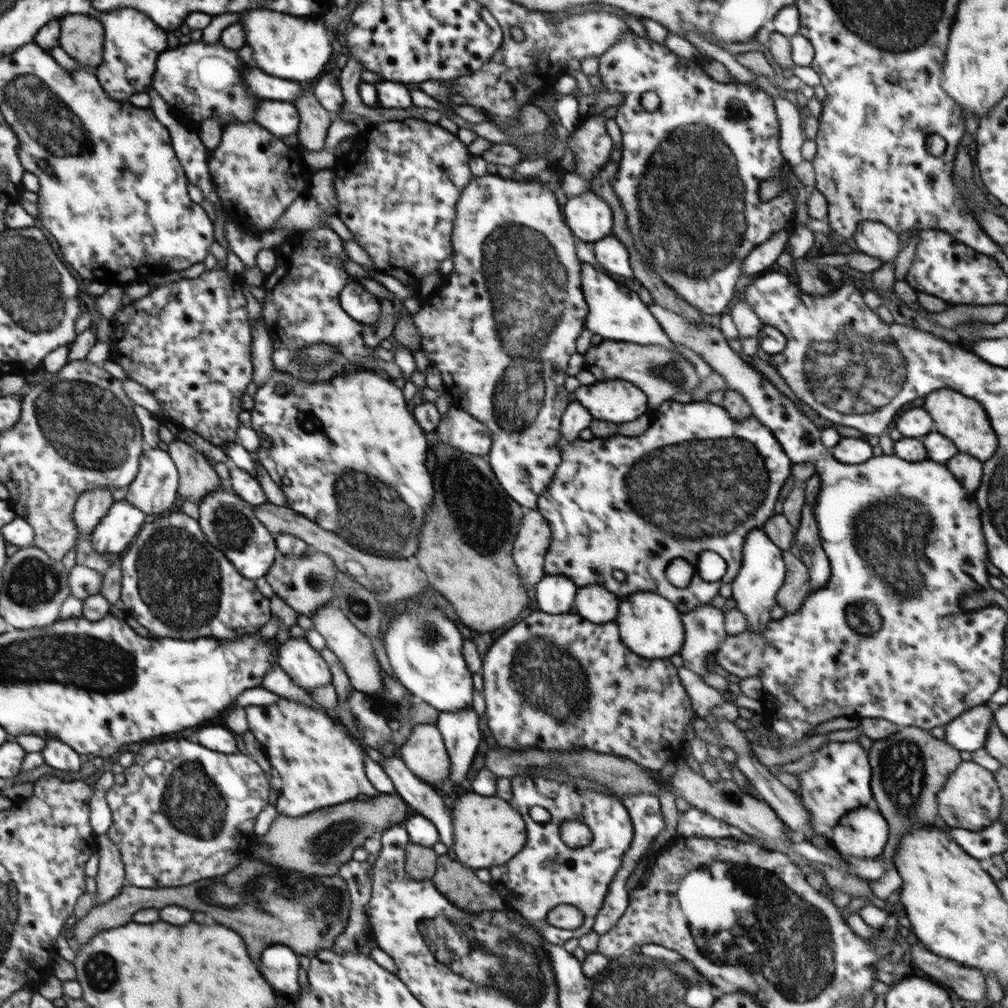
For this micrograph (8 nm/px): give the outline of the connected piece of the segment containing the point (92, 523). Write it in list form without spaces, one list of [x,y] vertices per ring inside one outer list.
[[[93,488],[80,495],[74,514],[76,528],[80,529],[80,536],[91,535],[114,504],[110,489]]]

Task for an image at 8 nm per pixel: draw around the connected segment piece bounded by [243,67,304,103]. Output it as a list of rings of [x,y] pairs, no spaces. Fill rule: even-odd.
[[[256,68],[243,70],[244,82],[248,84],[248,92],[262,99],[294,102],[294,99],[304,91],[304,86],[298,81],[284,80],[270,76]]]

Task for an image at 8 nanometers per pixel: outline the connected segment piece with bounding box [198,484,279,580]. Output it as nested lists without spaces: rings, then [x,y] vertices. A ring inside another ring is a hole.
[[[228,484],[208,493],[198,505],[200,512],[198,521],[204,524],[207,540],[248,579],[256,580],[264,577],[279,554],[275,538],[267,529],[267,525],[258,516],[254,516],[253,505],[238,496]]]

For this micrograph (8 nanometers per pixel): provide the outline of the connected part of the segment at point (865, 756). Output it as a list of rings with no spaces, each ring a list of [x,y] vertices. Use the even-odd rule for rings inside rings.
[[[829,741],[815,752],[816,766],[795,775],[800,781],[800,790],[795,792],[803,806],[811,813],[813,828],[818,835],[831,835],[842,816],[856,808],[872,803],[869,752],[858,741]]]

